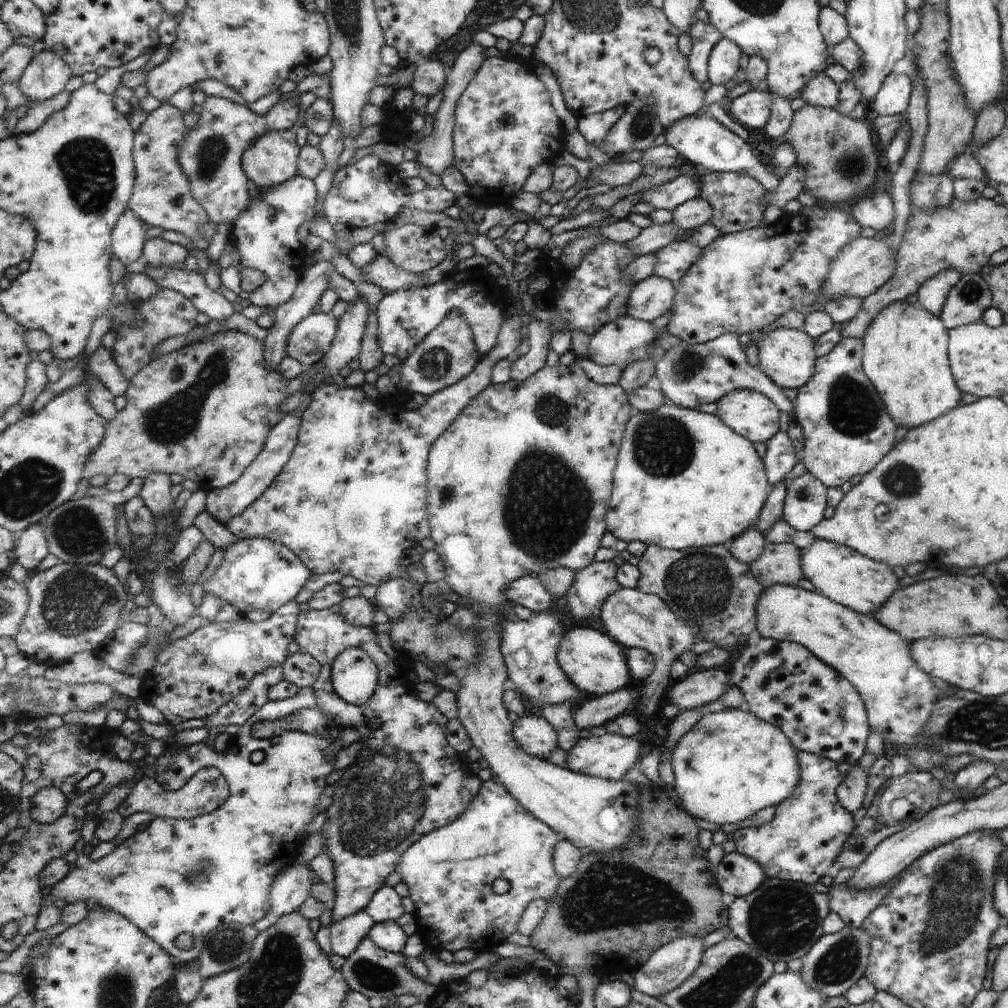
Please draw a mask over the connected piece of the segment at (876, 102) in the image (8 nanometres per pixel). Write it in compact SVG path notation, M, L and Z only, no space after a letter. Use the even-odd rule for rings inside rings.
M891 72L883 79L870 107L877 115L901 115L908 105L911 89L907 75Z

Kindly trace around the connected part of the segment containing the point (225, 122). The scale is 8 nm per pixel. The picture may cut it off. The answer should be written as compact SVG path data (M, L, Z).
M279 94L279 99L272 108L264 115L255 114L245 105L235 103L230 99L216 96L206 97L201 104L202 111L198 118L196 128L193 128L187 136L185 136L185 144L181 146L181 168L184 169L185 176L189 178L191 184L191 192L203 205L203 210L209 213L209 218L215 224L233 224L241 212L245 212L249 208L249 177L244 169L244 152L249 146L265 136L265 132L271 130L291 130L298 125L297 114L299 102L294 103L289 100L288 96Z

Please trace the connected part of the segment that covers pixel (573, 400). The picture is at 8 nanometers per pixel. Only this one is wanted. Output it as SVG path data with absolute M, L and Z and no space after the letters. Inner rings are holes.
M575 364L570 365L557 365L556 367L545 366L537 374L534 374L529 380L517 381L510 378L506 383L491 383L477 398L474 398L469 402L469 406L465 406L465 410L459 415L449 426L448 430L436 440L433 445L432 451L429 455L429 520L431 520L432 525L432 535L430 538L434 542L434 550L439 552L441 560L445 564L445 570L447 572L447 578L445 580L445 585L448 587L448 591L454 591L461 598L465 598L473 608L473 612L477 616L481 616L481 624L474 631L478 634L481 640L484 641L484 663L477 664L477 668L469 668L469 672L464 674L460 678L460 687L456 692L457 698L459 700L459 716L458 719L461 720L463 726L469 732L471 740L475 748L478 749L481 756L485 758L488 762L488 766L495 772L495 780L508 788L508 791L512 793L517 800L520 801L522 805L529 811L533 813L539 820L548 824L553 830L562 834L565 839L571 840L574 845L578 845L581 848L588 848L592 852L613 852L617 851L617 848L623 848L633 840L633 836L636 836L637 831L637 806L640 803L640 792L636 784L633 782L623 782L621 781L610 781L601 777L587 776L586 774L581 774L580 772L571 772L567 767L555 766L551 762L547 762L545 759L540 757L534 757L528 752L525 752L524 748L521 748L520 744L517 744L515 736L513 736L513 728L515 728L515 723L509 718L509 711L506 707L504 701L504 694L509 686L509 674L508 668L501 650L501 636L503 636L502 622L505 620L502 617L499 608L505 606L505 604L511 604L508 597L509 584L513 581L519 580L520 578L529 575L540 575L549 571L551 568L556 569L557 567L565 567L574 570L575 572L587 568L593 564L595 560L595 554L599 552L599 548L605 545L609 541L608 532L608 521L606 520L606 515L610 507L610 500L612 499L612 492L614 486L614 479L616 478L616 468L617 460L619 460L619 455L621 452L621 444L623 444L623 439L626 433L626 428L628 427L628 422L631 418L631 407L632 401L629 400L628 393L625 389L617 385L600 385L597 381L594 381L592 377L585 372L584 368L577 366ZM449 536L469 536L473 546L479 550L481 554L481 560L479 560L479 574L473 574L473 576L461 576L447 560L447 554L445 554L445 540Z

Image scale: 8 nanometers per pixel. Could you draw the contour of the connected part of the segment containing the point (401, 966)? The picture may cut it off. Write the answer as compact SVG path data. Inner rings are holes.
M365 936L359 944L359 948L349 958L345 959L342 972L345 976L345 980L349 982L352 990L360 992L367 998L397 998L405 994L413 994L417 996L421 1003L426 1005L434 998L438 992L438 987L429 986L427 980L418 978L407 966L407 958L403 954L392 953L382 948L379 948L377 944L369 936Z

